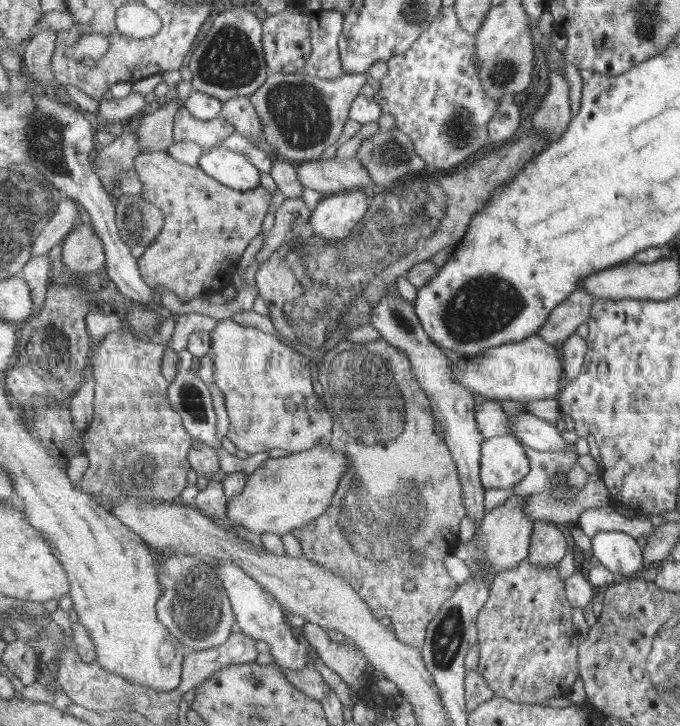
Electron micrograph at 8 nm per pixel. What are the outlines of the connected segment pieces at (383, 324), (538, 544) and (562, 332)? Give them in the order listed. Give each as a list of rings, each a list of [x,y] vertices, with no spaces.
[[[387,294],[381,297],[377,307],[373,309],[371,324],[381,332],[381,336],[387,342],[397,347],[400,351],[409,354],[409,360],[413,364],[413,374],[417,378],[421,388],[428,393],[432,401],[433,412],[436,413],[442,426],[442,432],[449,443],[452,456],[460,469],[460,478],[464,485],[464,500],[468,509],[467,516],[475,518],[475,535],[482,526],[485,516],[485,490],[482,485],[481,458],[483,433],[477,421],[475,396],[463,383],[459,383],[453,375],[453,362],[447,358],[442,348],[437,346],[427,334],[418,314],[414,301],[407,300],[398,294]]]
[[[547,520],[534,522],[532,544],[527,560],[549,567],[557,566],[567,554],[567,538],[553,523]]]
[[[578,288],[552,310],[552,314],[537,334],[543,336],[549,344],[564,344],[575,330],[587,321],[597,300],[599,298],[591,295],[591,292]]]

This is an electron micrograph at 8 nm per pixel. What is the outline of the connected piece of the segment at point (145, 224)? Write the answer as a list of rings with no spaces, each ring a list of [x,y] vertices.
[[[122,193],[116,197],[117,228],[127,245],[152,244],[164,226],[161,209],[151,205],[140,194]]]

